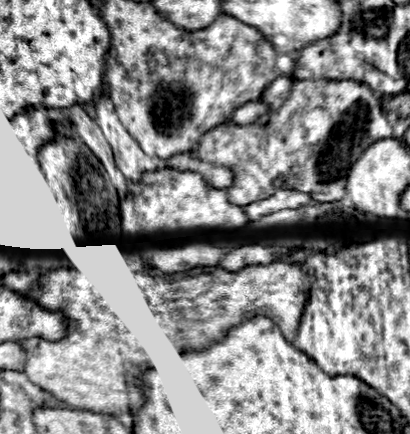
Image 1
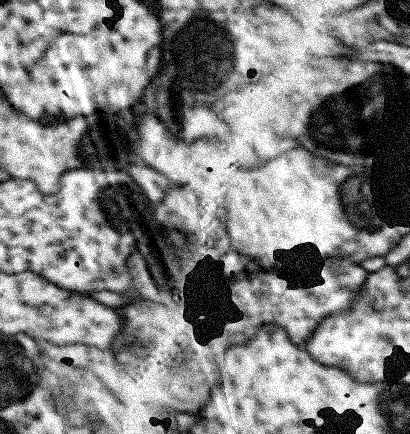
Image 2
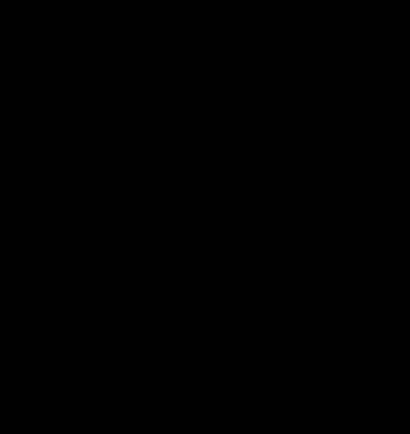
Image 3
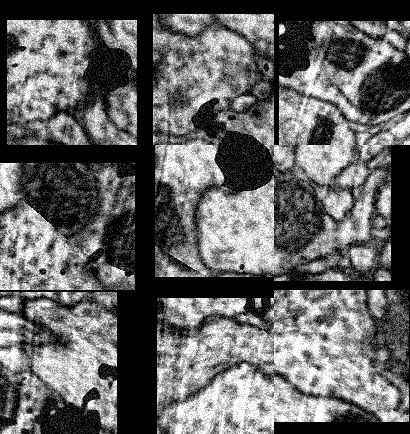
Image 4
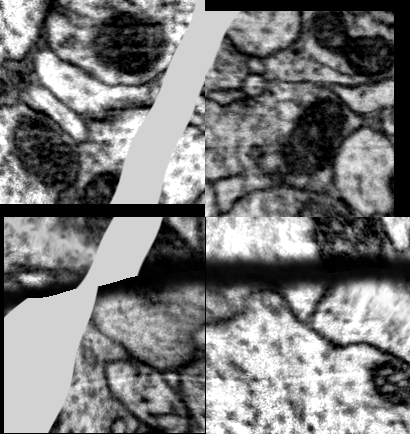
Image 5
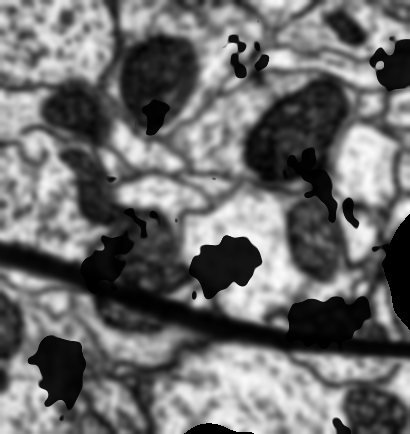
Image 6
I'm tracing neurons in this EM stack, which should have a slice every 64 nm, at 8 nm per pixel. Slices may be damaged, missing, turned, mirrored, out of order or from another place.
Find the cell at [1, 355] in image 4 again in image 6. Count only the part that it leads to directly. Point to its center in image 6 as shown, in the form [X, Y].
[57, 301]

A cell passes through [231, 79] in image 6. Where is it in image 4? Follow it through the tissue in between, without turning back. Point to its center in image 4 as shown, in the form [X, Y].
[244, 102]

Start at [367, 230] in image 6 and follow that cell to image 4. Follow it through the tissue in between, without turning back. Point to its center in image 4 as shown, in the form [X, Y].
[338, 203]

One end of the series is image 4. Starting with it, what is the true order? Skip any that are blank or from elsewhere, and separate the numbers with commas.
4, 1, 5, 2, 6

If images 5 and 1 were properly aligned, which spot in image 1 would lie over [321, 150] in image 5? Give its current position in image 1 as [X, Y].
[342, 172]

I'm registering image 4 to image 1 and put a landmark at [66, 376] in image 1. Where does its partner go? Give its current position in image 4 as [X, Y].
[79, 388]

